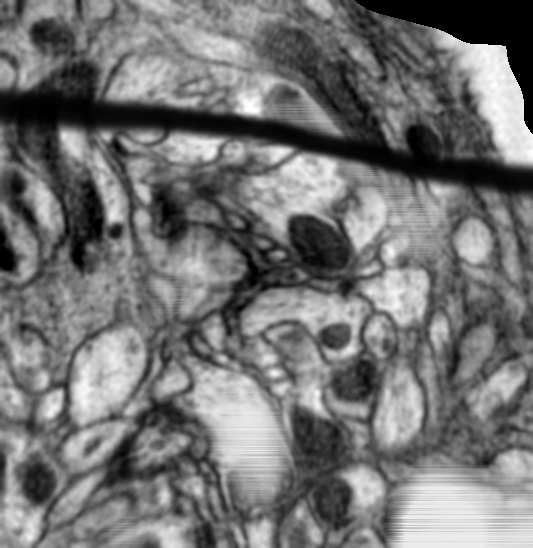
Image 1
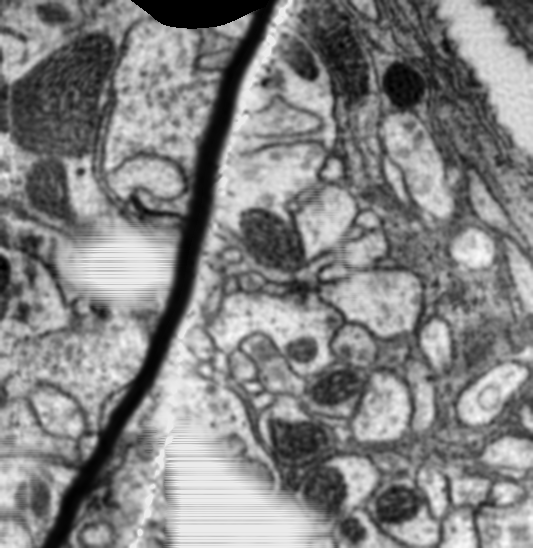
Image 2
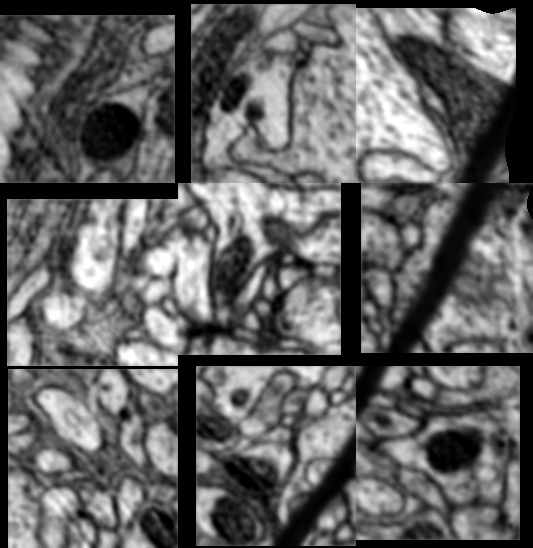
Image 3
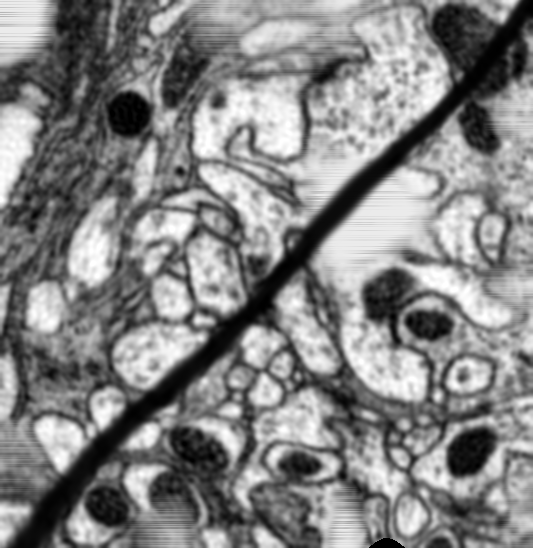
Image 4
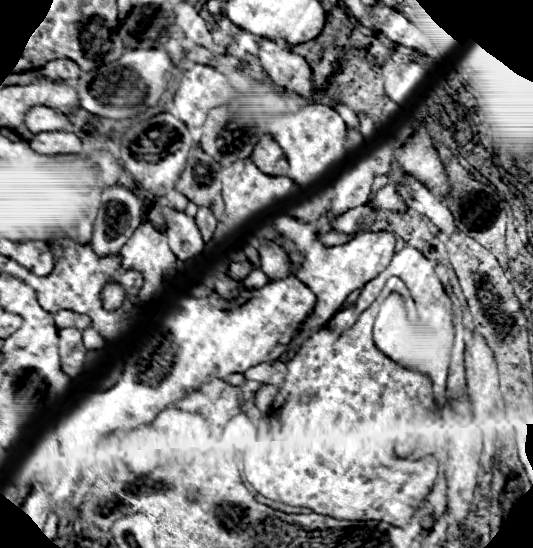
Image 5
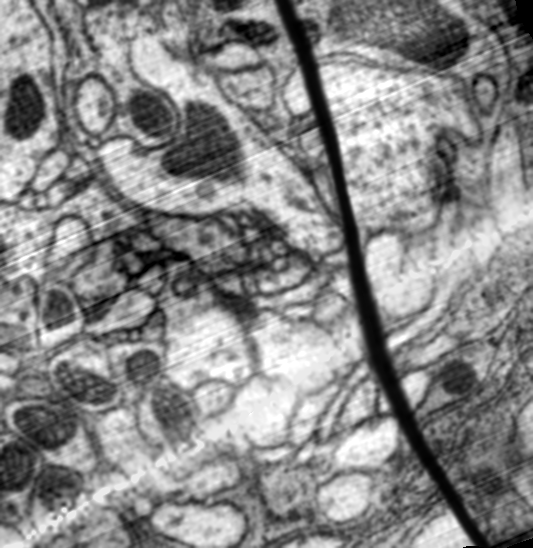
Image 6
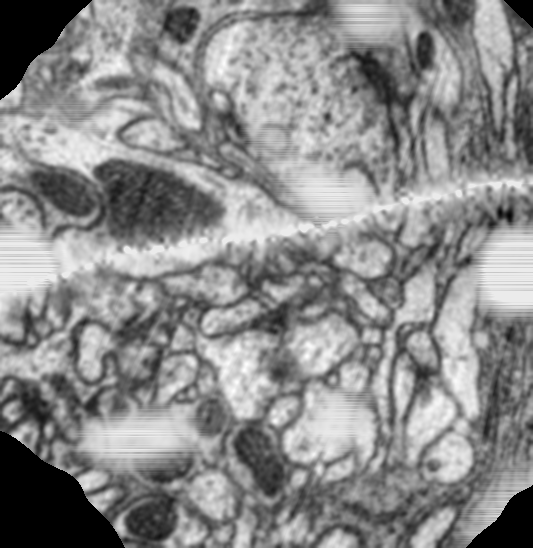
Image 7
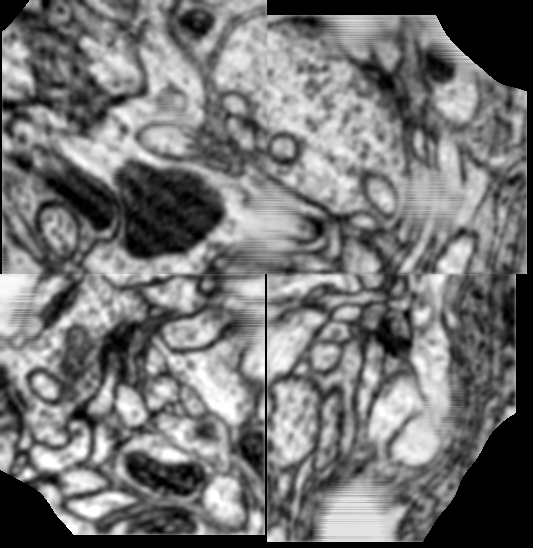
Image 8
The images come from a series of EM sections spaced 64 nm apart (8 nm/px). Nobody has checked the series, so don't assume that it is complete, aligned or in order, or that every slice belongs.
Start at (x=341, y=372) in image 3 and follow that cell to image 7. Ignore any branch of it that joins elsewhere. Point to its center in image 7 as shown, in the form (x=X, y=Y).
(x=180, y=340)

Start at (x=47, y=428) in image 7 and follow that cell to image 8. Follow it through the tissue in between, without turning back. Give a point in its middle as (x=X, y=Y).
(x=24, y=445)

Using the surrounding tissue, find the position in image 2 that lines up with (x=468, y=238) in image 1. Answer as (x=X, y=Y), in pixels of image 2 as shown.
(x=463, y=242)

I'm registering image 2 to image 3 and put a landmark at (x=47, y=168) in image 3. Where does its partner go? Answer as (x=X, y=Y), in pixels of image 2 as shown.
(x=453, y=107)

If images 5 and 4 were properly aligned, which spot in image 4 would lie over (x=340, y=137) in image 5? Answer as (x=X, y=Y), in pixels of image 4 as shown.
(x=131, y=346)

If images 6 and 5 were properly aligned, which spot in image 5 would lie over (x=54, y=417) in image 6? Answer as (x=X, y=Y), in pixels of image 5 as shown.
(x=126, y=95)

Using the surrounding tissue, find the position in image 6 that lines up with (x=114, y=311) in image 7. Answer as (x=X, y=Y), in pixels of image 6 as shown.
(x=103, y=224)

